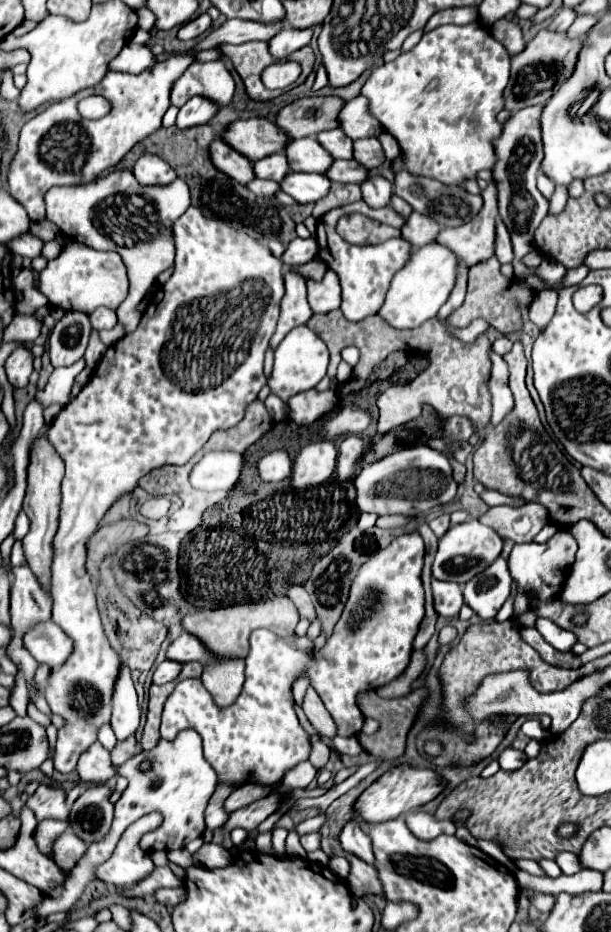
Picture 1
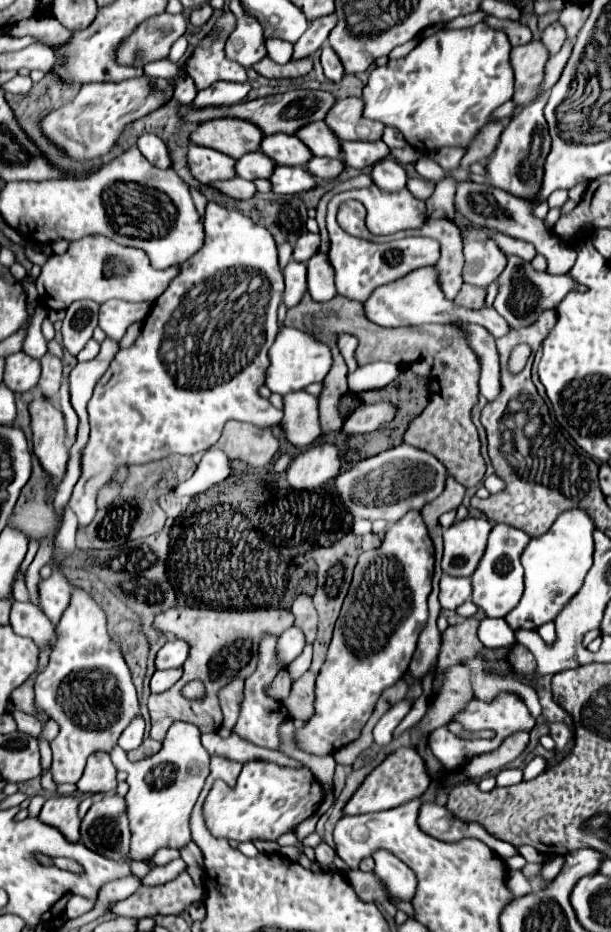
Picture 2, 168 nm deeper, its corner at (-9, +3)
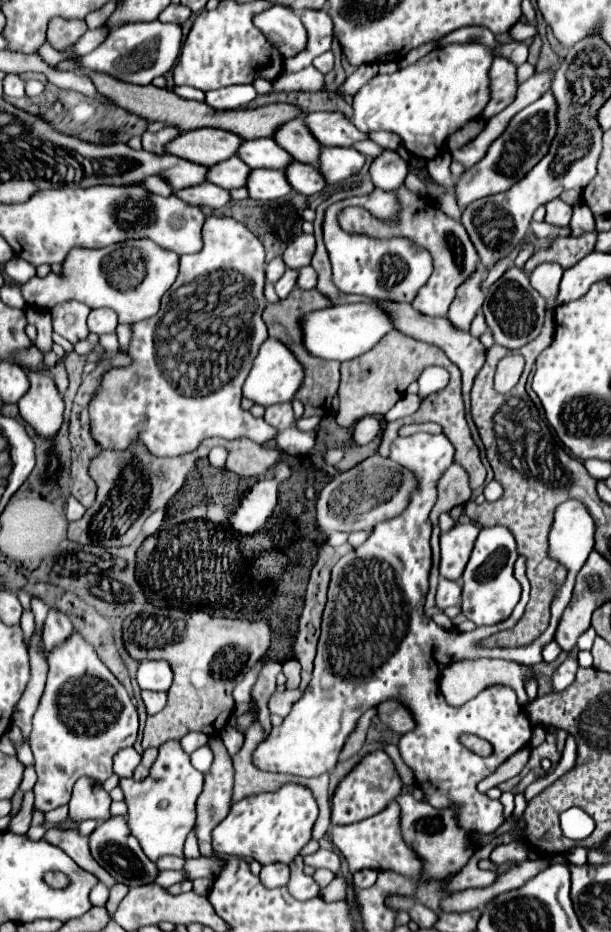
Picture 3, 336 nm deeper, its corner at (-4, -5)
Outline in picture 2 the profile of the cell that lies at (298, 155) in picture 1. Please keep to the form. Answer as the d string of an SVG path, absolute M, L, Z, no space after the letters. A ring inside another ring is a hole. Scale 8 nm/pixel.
M274 134L264 136L262 140L262 152L268 154L276 164L284 166L306 166L308 160L314 156L298 136L286 136L286 134Z

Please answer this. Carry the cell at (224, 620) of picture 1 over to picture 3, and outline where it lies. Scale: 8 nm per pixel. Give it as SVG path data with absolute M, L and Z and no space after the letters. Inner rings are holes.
M161 608L153 614L141 612L137 616L129 616L123 622L123 644L125 650L133 660L165 660L173 670L173 684L167 692L165 708L155 714L147 716L145 730L143 730L143 748L159 748L169 740L179 740L187 732L203 732L207 736L217 734L225 728L229 716L233 714L233 686L243 680L243 676L255 666L255 662L267 652L271 642L271 630L267 622L243 622L231 618L213 618L205 612L181 612L173 608Z

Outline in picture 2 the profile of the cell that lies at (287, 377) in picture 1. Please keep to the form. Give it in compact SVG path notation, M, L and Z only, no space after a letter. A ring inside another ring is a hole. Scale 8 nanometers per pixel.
M284 328L278 332L276 342L270 348L270 366L266 370L266 386L276 394L290 394L296 390L304 390L312 382L322 382L330 372L332 352L320 340L306 332L298 332L296 328Z

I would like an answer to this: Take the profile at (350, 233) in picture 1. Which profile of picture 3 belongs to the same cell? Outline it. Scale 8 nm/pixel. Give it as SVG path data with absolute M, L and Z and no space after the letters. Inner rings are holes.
M403 184L403 188L397 188L397 192L393 192L397 196L399 202L399 216L397 222L393 224L381 224L381 220L377 220L375 216L369 216L369 210L365 208L345 208L339 214L339 224L347 230L347 232L357 232L357 234L369 234L373 238L391 238L391 236L403 236L413 240L415 244L423 246L425 250L429 250L429 254L433 256L435 262L435 270L429 276L429 280L421 286L417 298L413 300L413 308L419 310L421 314L427 316L445 316L455 292L459 288L459 284L463 284L479 266L479 256L463 228L463 224L451 216L447 216L437 204L435 200L431 200L429 196L417 196L411 190L407 190L407 186Z

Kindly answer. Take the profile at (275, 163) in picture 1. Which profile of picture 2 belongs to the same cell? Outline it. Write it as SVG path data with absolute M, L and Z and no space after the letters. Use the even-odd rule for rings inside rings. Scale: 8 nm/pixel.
M250 152L236 162L236 174L244 180L270 178L274 172L274 160L268 160L264 152Z

